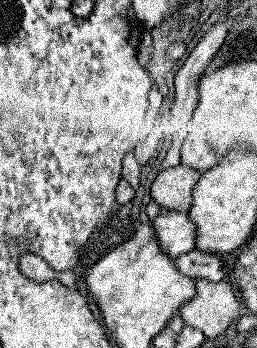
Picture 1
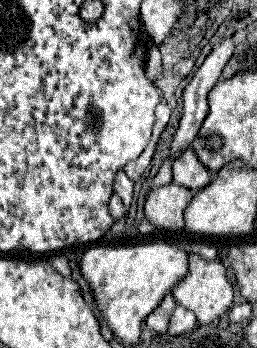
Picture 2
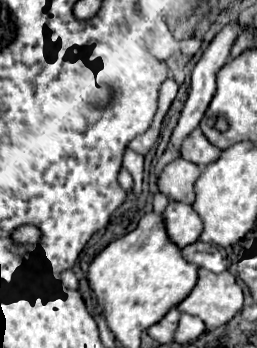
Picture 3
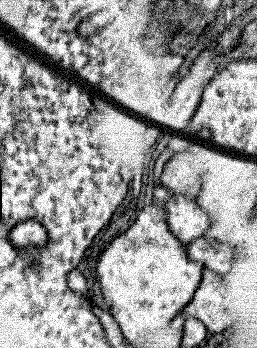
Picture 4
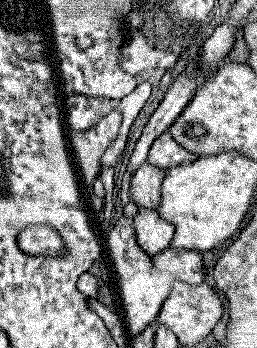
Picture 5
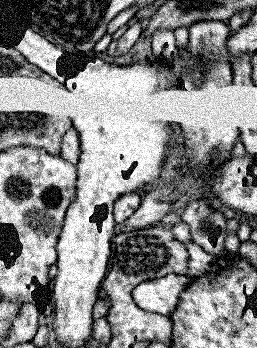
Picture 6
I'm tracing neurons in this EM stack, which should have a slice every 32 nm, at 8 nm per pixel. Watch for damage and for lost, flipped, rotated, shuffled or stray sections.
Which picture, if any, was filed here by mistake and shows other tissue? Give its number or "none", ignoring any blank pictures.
6

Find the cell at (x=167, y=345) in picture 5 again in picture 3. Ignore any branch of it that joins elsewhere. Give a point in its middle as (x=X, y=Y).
(x=191, y=327)

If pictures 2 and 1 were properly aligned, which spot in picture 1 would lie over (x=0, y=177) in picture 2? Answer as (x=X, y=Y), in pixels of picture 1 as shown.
(x=7, y=167)

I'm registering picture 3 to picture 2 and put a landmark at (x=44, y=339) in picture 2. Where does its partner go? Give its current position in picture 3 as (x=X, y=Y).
(x=48, y=346)

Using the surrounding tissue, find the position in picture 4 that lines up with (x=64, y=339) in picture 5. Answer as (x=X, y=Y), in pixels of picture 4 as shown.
(x=55, y=341)

